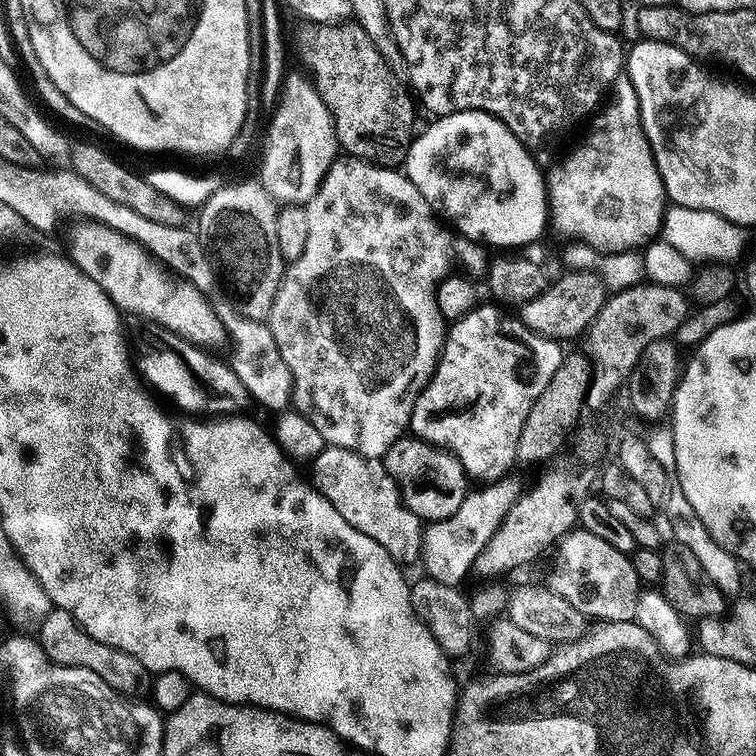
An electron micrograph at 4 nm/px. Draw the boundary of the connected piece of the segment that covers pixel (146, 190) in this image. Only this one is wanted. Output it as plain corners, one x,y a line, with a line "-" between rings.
76,144
71,145
70,156
72,152
71,171
77,172
86,182
90,182
90,186
94,186
94,190
98,190
98,194
106,194
106,198
110,198
110,202
118,202
118,206
126,206
130,210
134,210
134,214
142,214
142,218
150,218
150,222
158,222
162,226
170,226
171,228
179,228
185,223
184,219
190,214
189,209
178,202
168,198
159,190
154,190
145,177
139,172
131,172
124,164
119,164
114,157
108,152
103,152
96,144

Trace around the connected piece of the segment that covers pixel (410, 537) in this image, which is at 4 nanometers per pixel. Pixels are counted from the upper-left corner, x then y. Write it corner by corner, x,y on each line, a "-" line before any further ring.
326,446
322,454
311,461
310,468
311,483
328,499
330,506
354,526
354,530
366,534
366,538
374,538
374,542
401,566
416,564
421,559
425,531
422,521
404,505
400,487
379,459
363,457
350,449

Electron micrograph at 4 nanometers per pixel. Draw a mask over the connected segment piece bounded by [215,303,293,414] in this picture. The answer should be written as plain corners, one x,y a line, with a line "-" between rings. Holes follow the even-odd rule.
235,303
215,305
217,316
224,324
227,339
232,340
232,360
230,367
242,382
253,401
257,400
264,408
277,414
283,413
293,403
292,375
272,337
267,323
246,318
-
288,404
288,405
287,405

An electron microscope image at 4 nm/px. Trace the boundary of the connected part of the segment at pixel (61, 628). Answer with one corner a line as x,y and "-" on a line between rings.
53,607
52,611
46,614
44,621
38,625
38,632
40,632
40,636
38,635
40,649
52,663
70,668
94,670
98,674
98,678
102,678
102,682
113,688
115,692
121,694
136,692
139,690
144,676
146,677
146,670
142,666
142,662
138,662
138,658
134,658
114,646
98,642
90,634
86,634
86,630
66,610

